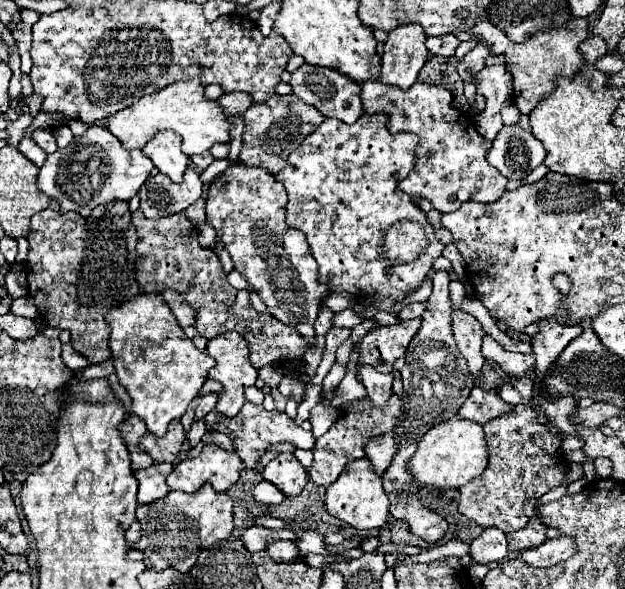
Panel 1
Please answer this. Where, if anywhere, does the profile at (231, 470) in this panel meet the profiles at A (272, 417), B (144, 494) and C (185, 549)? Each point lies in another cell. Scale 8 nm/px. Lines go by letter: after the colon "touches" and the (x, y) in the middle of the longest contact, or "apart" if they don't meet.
A: touches (240, 458)
B: touches (166, 479)
C: touches (199, 488)

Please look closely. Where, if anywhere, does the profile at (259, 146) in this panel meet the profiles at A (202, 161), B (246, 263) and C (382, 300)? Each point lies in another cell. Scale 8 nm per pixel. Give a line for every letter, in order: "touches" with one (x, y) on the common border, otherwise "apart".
A: apart
B: touches (257, 166)
C: touches (298, 146)

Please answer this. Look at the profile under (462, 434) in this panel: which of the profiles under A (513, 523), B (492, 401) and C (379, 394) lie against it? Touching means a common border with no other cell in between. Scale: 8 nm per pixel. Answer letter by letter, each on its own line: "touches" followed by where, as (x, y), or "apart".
A: touches (487, 459)
B: touches (470, 420)
C: apart

